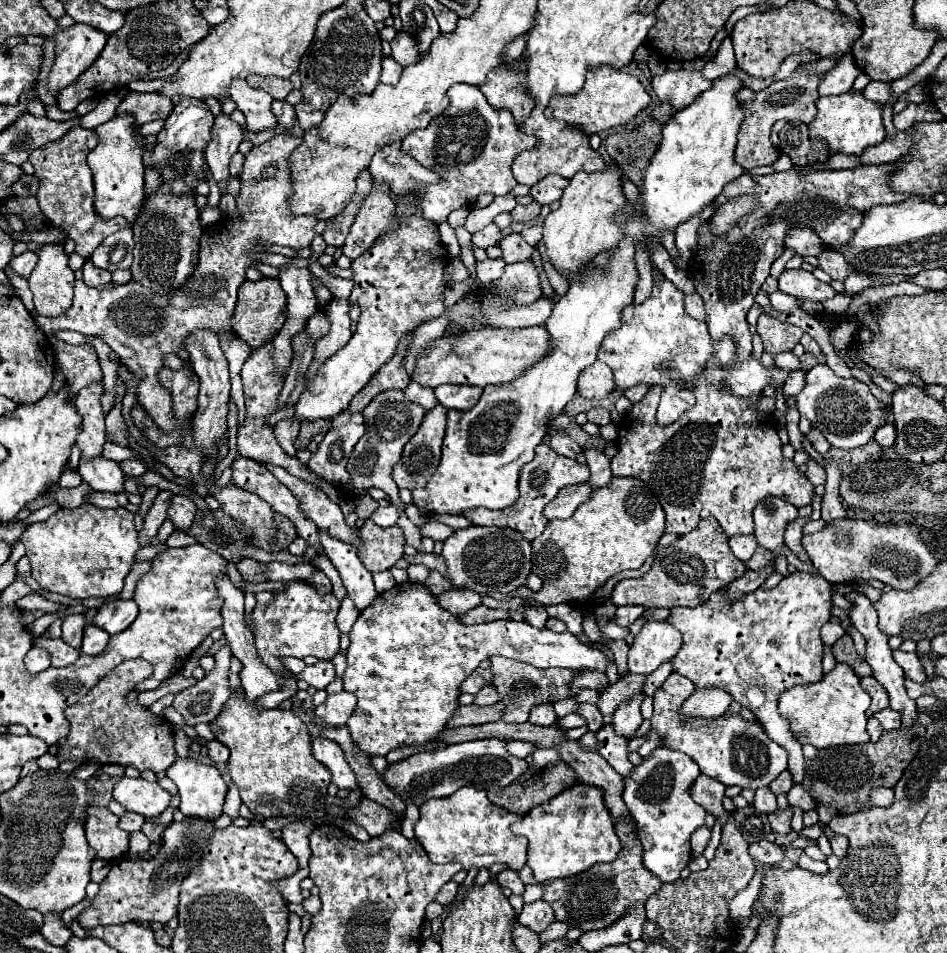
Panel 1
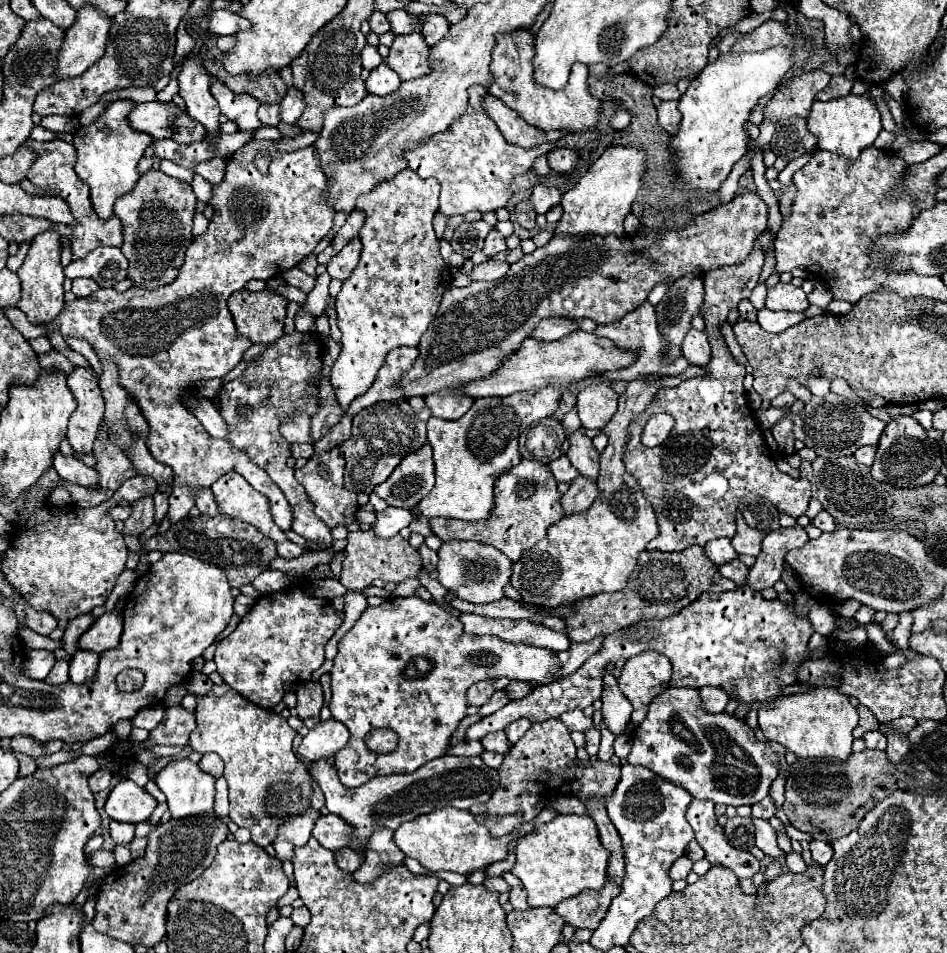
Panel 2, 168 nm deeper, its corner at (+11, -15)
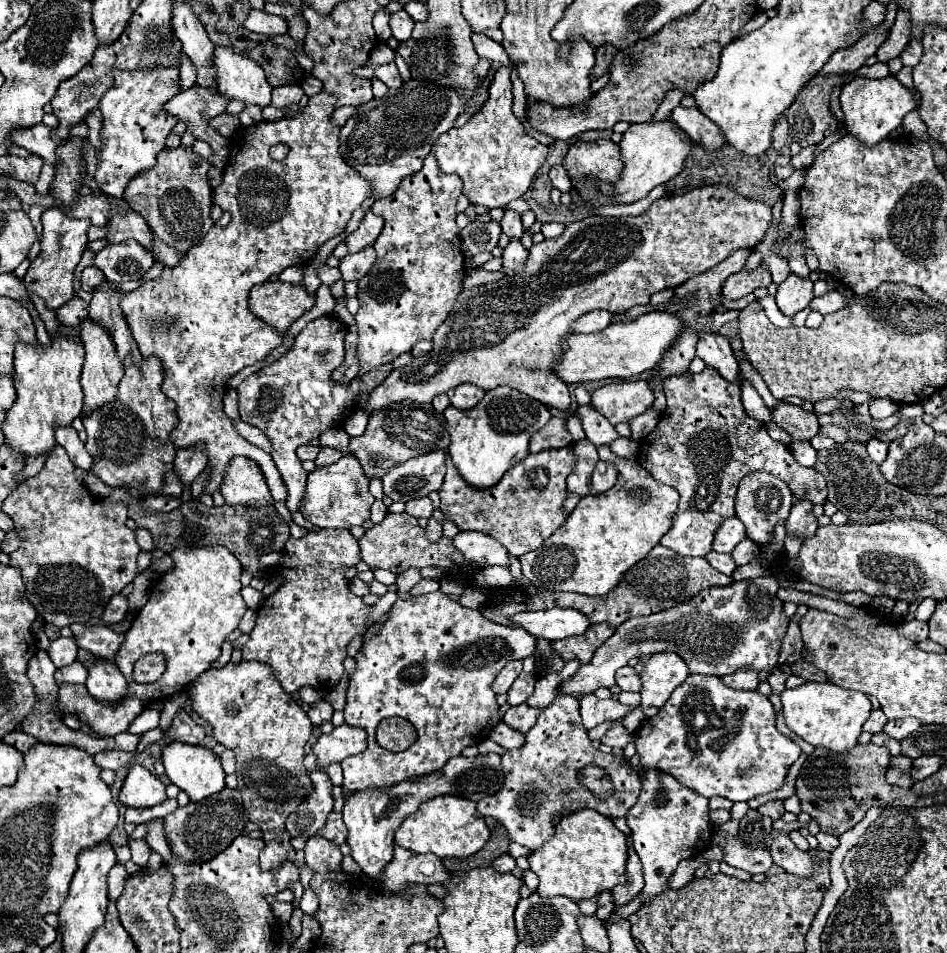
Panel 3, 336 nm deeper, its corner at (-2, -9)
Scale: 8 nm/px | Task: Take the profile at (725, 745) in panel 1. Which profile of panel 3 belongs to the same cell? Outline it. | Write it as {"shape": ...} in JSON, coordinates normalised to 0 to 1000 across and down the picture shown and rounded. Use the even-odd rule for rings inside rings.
{"shape":[[[728,708],[696,748],[675,763],[671,769],[671,786],[679,805],[709,811],[719,824],[744,836],[759,834],[772,841],[791,841],[799,834],[820,830],[833,805],[846,792],[844,782],[818,765],[818,746],[810,731],[799,725],[774,725],[766,721],[759,710],[749,708]]]}

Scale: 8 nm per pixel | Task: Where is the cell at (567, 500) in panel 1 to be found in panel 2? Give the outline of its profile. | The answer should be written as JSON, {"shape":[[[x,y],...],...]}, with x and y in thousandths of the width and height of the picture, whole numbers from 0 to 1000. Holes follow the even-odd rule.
{"shape":[[[615,498],[610,503],[604,505],[602,513],[593,519],[593,532],[598,536],[598,540],[602,538],[612,538],[617,534],[621,534],[627,524],[631,519],[631,511],[629,511],[629,505],[625,503],[617,503]]]}

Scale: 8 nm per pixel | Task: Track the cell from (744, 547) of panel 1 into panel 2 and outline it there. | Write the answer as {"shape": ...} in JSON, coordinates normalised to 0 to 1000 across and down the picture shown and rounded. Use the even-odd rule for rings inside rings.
{"shape":[[[754,566],[750,568],[748,572],[743,572],[743,580],[748,582],[748,587],[754,591],[754,593],[760,593],[760,591],[769,591],[773,587],[779,584],[779,580],[775,578],[771,566]]]}

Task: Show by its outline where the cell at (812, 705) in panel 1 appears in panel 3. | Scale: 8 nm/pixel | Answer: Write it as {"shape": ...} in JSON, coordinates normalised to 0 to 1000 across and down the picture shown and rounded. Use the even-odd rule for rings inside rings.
{"shape":[[[850,717],[842,723],[829,723],[825,727],[829,761],[859,784],[871,784],[878,788],[894,788],[905,782],[911,759],[918,754],[920,738],[909,725],[884,721],[880,717]]]}

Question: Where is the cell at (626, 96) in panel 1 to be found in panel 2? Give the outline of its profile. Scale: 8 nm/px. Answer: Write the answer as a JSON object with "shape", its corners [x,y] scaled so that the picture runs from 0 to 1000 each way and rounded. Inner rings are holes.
{"shape":[[[545,33],[543,37],[526,37],[524,49],[520,54],[520,77],[522,85],[515,91],[515,98],[530,104],[539,114],[547,116],[547,121],[558,129],[572,137],[596,135],[604,140],[625,137],[634,125],[636,106],[621,98],[621,70],[617,66],[606,66],[602,75],[602,83],[596,93],[583,95],[579,91],[568,91],[566,83],[562,83],[562,58],[564,58],[564,35],[562,33]]]}

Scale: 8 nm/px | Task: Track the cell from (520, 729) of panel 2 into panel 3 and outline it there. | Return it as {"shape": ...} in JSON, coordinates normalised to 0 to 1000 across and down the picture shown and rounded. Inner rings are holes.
{"shape":[[[552,738],[552,740],[540,742],[540,744],[531,750],[531,757],[533,757],[537,763],[550,767],[550,769],[556,769],[556,767],[567,759],[569,748],[571,748],[569,742],[561,742],[561,740]]]}

